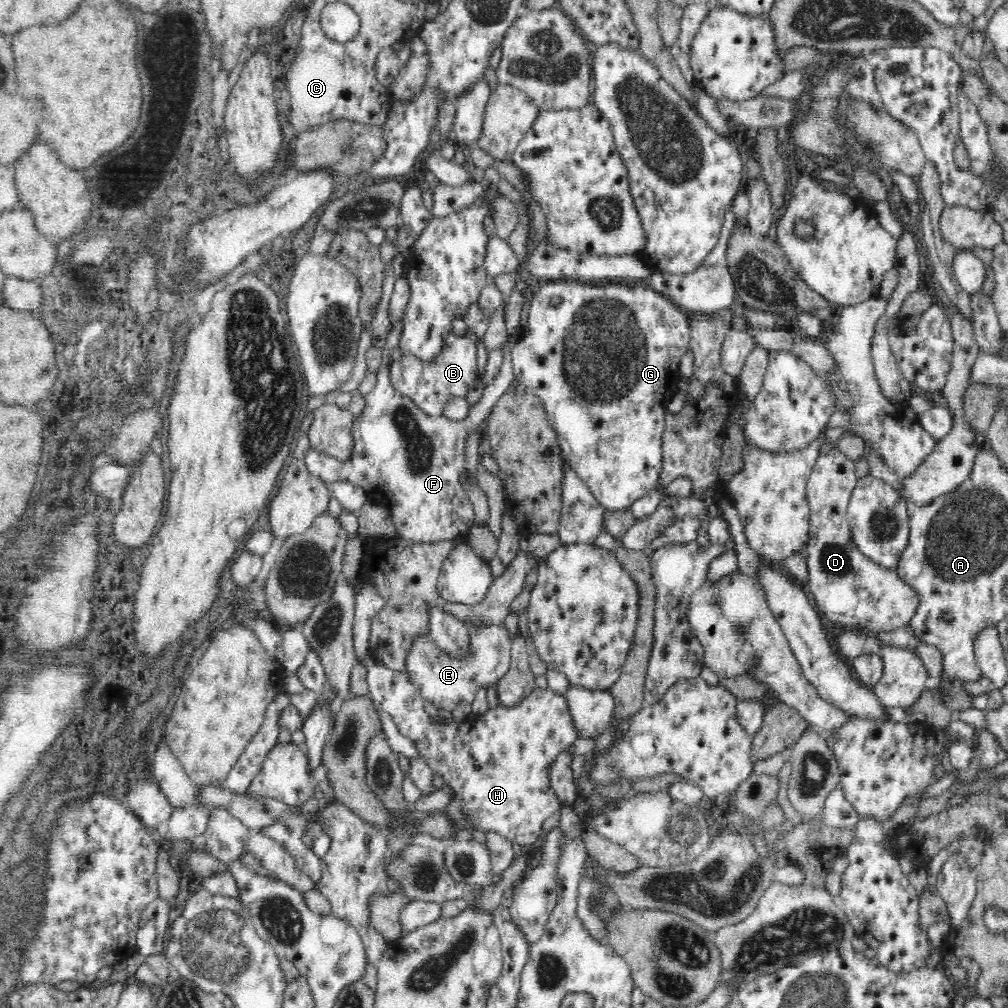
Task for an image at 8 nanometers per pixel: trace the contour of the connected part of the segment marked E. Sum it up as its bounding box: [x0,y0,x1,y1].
[402,616,510,711]

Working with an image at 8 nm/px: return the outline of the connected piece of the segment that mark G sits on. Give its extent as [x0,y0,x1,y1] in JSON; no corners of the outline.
[510,280,691,511]

